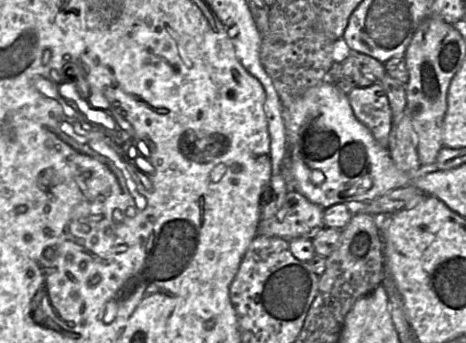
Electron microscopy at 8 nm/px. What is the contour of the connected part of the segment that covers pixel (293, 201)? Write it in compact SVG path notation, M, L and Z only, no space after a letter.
M296 190L290 191L275 216L261 218L258 235L278 237L288 242L296 238L312 240L325 228L324 210Z

